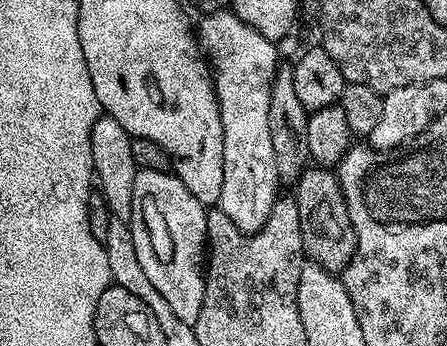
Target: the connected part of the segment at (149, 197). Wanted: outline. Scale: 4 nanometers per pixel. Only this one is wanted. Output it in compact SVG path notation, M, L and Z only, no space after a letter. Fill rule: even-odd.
M139 168L136 174L136 186L132 186L132 214L129 218L132 243L136 245L136 258L144 274L160 290L160 295L168 302L168 307L176 313L180 322L188 322L193 326L196 318L200 318L200 306L204 306L204 290L206 289L206 262L208 245L206 243L207 209L180 182L173 171L144 170Z

